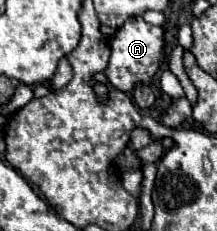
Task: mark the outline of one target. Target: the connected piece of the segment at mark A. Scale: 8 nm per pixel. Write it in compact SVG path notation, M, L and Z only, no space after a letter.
M130 17L124 25L110 37L110 61L106 67L106 77L110 85L118 91L132 91L136 85L148 85L156 71L160 69L162 51L164 51L164 31L162 27L154 27L146 23L142 17Z

